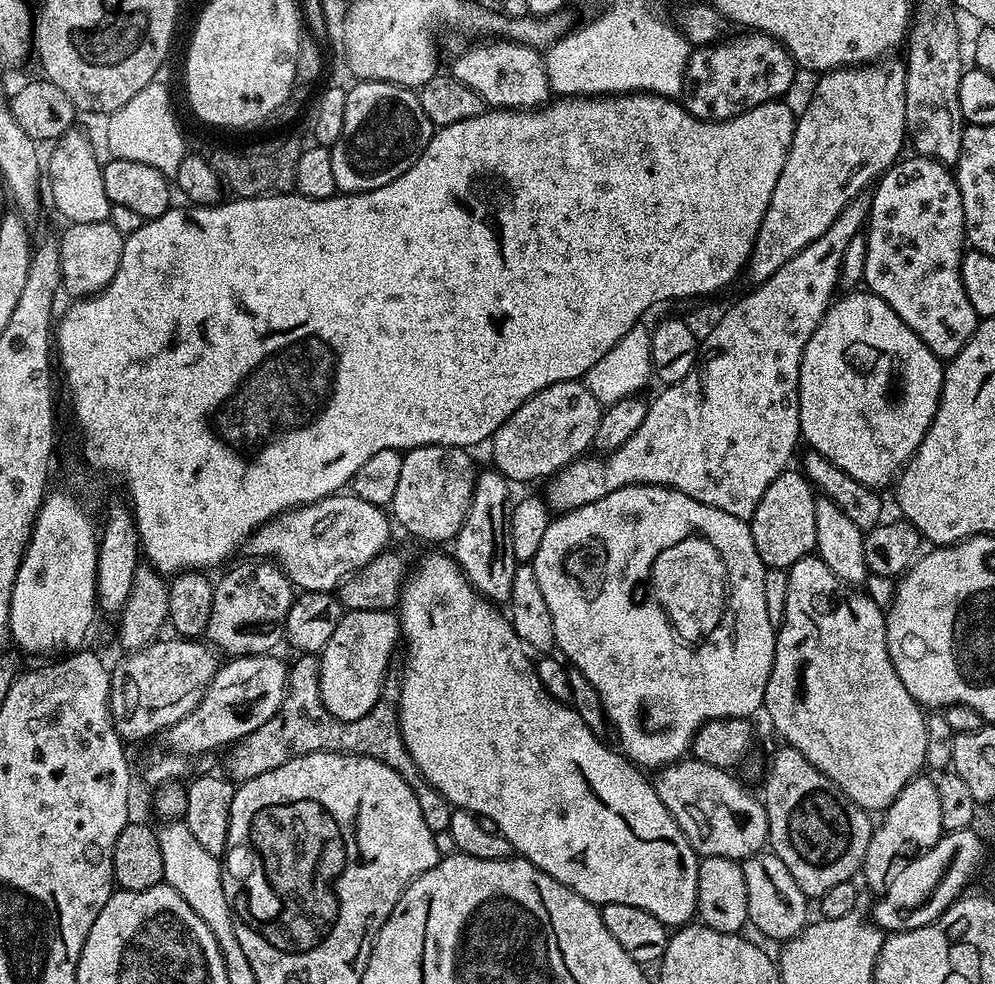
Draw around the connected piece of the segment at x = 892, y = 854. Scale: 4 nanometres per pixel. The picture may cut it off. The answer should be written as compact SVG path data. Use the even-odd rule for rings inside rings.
M918 774L894 798L894 802L883 813L884 821L873 827L872 837L866 846L862 865L862 876L872 888L887 889L888 885L906 870L906 866L917 856L935 849L944 832L942 826L942 802L940 786L935 779Z

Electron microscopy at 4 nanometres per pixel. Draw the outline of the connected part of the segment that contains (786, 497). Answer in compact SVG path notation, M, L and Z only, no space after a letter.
M792 471L780 472L778 478L766 486L766 494L762 494L750 521L754 546L762 563L770 568L787 570L816 546L814 510L818 496L803 471Z

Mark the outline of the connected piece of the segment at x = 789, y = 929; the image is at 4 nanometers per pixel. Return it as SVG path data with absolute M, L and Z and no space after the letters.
M765 850L748 857L743 861L743 866L751 927L756 927L762 935L769 936L772 940L780 940L779 942L787 942L797 936L809 919L809 901L798 882L794 882L790 870L786 870L786 862L782 862L782 858L778 858L775 852Z

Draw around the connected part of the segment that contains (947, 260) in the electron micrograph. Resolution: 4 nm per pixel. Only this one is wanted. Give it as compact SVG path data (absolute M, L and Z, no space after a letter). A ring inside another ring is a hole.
M912 154L909 160L904 158L893 164L879 180L875 181L874 189L875 188L876 193L870 196L870 207L866 221L868 249L866 250L866 266L864 267L863 283L866 285L867 291L872 292L878 298L882 298L892 307L894 314L898 314L898 318L902 318L902 322L906 322L906 326L910 326L910 330L914 330L914 334L918 334L918 338L922 338L922 342L935 356L941 358L957 356L962 350L962 346L966 346L966 342L974 334L978 317L974 306L970 306L970 298L966 298L966 290L962 286L962 278L960 277L960 262L966 251L966 237L964 234L962 198L960 197L960 188L956 184L956 177L945 165L941 164L939 160L929 160L927 156Z

